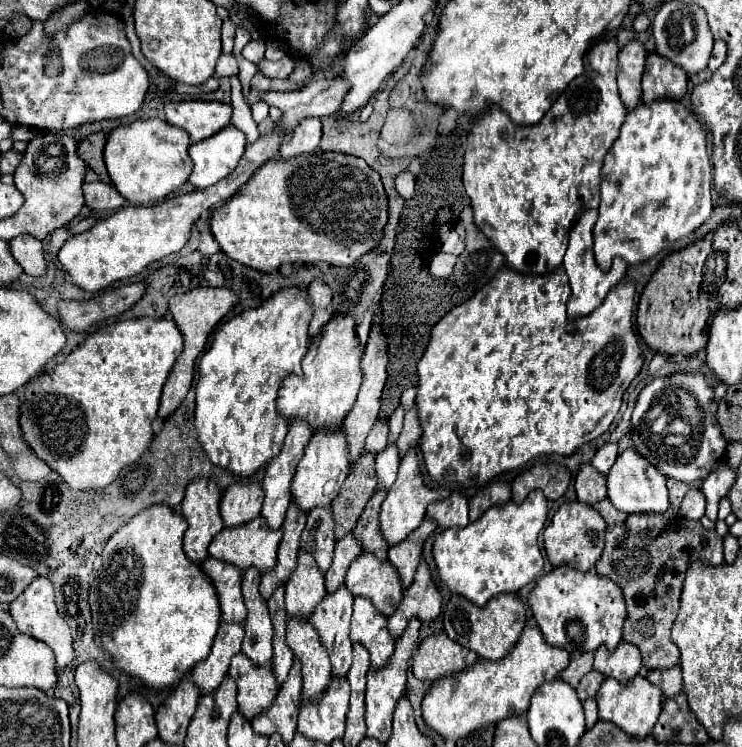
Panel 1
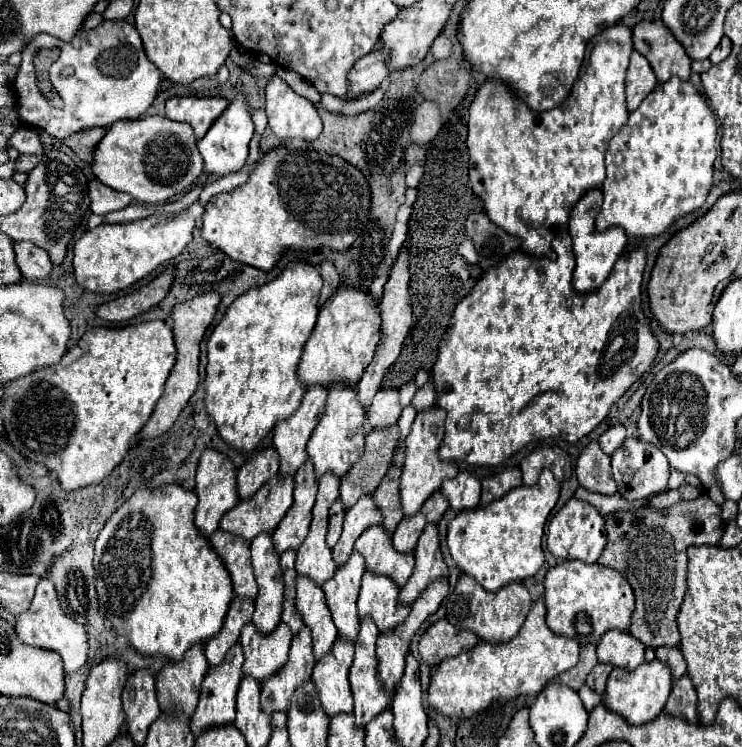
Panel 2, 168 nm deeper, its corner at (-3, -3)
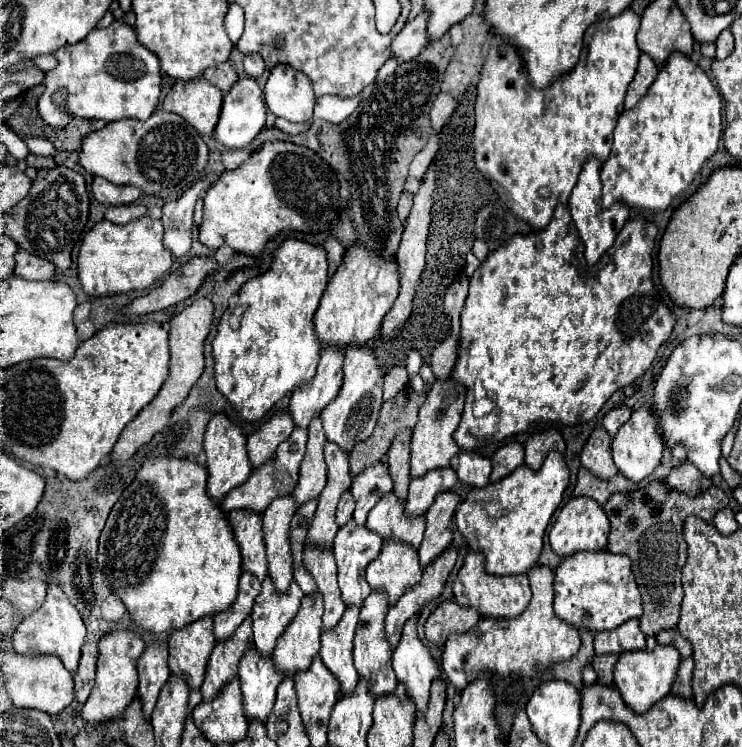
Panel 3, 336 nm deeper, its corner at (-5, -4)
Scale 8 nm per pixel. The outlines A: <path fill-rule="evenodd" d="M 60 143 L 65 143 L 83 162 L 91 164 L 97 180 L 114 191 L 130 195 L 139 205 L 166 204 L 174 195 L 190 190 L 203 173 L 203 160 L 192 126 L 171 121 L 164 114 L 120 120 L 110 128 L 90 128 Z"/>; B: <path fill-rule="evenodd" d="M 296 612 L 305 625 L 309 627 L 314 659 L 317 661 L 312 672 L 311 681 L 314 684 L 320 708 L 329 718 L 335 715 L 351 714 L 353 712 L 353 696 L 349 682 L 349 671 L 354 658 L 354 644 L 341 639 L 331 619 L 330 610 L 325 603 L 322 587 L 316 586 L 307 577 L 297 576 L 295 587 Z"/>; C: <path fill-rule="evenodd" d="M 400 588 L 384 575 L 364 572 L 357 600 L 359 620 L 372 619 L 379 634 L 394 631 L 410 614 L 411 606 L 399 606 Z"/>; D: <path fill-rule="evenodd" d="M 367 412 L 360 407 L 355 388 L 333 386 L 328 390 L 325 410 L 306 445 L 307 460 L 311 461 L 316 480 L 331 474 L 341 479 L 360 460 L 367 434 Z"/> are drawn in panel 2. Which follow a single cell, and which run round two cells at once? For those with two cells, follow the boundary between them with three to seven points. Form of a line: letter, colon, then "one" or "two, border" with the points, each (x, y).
A: two, border (107, 128), (93, 151), (91, 164)
B: two, border (338, 636), (329, 653), (317, 662)
C: one
D: one

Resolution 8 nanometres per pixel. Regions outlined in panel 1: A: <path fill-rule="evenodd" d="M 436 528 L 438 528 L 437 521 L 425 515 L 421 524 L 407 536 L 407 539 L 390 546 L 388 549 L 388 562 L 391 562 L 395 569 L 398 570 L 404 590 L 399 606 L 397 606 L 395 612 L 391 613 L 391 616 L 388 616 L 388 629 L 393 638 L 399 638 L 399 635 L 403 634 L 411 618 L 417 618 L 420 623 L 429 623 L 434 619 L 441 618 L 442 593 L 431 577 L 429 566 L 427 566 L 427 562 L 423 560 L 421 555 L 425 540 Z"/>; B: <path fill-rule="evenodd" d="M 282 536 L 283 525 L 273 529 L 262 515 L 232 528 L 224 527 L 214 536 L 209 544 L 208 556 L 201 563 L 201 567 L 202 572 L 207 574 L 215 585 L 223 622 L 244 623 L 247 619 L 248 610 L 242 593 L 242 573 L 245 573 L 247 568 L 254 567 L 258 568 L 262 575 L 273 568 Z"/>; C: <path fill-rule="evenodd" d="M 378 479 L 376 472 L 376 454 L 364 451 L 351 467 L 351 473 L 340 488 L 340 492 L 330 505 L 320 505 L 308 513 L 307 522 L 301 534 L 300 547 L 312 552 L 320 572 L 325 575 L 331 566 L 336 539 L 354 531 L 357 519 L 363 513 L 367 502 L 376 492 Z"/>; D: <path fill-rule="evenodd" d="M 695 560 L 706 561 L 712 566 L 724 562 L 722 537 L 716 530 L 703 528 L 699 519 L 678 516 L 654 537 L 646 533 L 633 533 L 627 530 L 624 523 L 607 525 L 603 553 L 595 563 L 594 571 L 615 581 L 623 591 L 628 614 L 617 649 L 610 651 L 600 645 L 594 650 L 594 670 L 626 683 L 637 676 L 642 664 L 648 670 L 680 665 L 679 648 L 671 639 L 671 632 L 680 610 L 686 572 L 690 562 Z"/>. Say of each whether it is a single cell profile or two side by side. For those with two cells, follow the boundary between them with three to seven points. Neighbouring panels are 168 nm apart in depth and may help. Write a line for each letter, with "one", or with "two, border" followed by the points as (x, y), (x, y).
A: two, border (421, 557), (411, 582), (404, 591)
B: two, border (208, 555), (233, 563), (242, 572)
C: two, border (330, 504), (334, 520), (333, 532), (336, 538)
D: two, border (621, 639), (636, 645), (640, 652), (642, 663)

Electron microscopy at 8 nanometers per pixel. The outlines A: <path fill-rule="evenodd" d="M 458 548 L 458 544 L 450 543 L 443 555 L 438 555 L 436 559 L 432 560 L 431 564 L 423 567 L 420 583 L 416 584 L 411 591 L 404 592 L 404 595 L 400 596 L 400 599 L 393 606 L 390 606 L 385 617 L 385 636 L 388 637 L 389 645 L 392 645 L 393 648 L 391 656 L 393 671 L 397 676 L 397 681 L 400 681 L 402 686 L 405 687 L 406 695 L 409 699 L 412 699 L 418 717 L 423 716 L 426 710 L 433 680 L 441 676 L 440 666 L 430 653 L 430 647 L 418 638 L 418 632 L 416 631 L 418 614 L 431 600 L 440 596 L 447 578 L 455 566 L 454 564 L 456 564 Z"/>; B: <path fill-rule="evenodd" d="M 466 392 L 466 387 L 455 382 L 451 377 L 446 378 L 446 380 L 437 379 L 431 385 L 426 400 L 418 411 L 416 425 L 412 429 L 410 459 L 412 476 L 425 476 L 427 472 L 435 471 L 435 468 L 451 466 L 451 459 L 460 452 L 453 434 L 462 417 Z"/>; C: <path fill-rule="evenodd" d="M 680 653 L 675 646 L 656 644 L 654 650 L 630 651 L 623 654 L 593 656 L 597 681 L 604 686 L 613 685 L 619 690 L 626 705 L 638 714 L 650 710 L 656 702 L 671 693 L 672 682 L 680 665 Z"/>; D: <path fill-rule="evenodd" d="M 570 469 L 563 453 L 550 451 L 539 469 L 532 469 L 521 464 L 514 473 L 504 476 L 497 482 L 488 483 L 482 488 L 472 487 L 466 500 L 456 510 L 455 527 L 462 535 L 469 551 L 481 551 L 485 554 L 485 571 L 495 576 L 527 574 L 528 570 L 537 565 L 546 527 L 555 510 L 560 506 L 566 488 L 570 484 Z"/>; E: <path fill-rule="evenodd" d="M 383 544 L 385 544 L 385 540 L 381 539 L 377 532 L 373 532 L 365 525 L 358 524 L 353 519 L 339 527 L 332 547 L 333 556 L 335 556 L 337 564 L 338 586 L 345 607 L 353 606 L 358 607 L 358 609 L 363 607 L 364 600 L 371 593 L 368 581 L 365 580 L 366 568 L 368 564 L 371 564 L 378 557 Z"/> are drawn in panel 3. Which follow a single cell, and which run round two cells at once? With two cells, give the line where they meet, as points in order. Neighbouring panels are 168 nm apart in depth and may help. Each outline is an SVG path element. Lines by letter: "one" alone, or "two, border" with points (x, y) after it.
A: two, border (417, 614), (413, 614), (403, 624), (401, 635), (395, 648)
B: one
C: two, border (618, 655), (613, 668), (613, 684)
D: one
E: one

